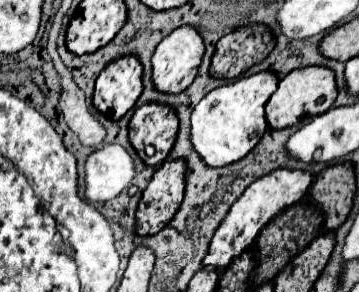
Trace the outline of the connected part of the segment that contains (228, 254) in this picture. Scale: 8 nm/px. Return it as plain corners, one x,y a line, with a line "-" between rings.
276,168
272,172
268,172
266,176
258,178
256,182
252,182
244,194
234,202
234,206
230,208
228,216
224,218
224,222
220,224
220,228
216,230
212,242
210,242
210,250
204,258
204,266
212,266
216,270
224,270
236,256
240,256
244,250
248,250
258,232
284,208
296,204
298,200
302,200
308,194
308,188
312,186
312,180
316,176
308,170
288,170
288,168

